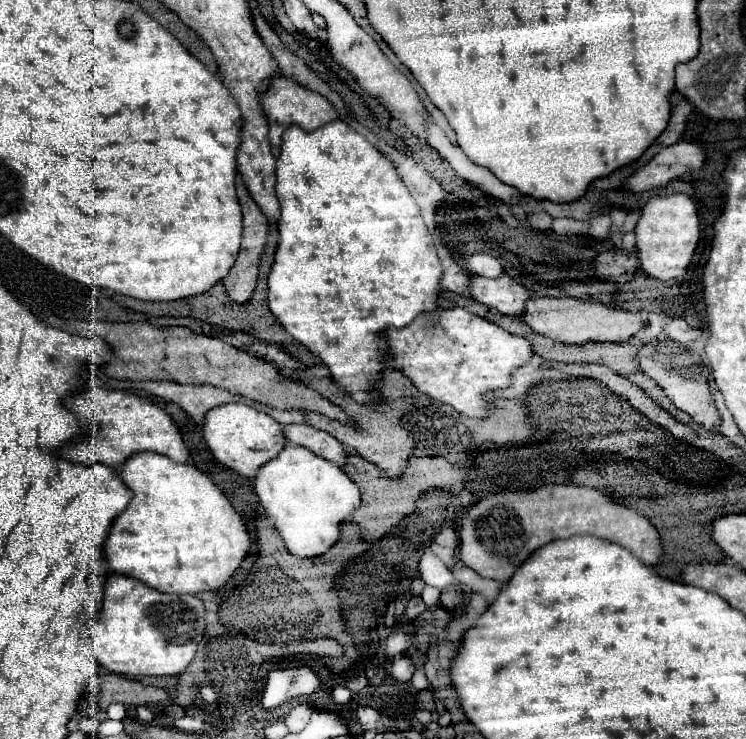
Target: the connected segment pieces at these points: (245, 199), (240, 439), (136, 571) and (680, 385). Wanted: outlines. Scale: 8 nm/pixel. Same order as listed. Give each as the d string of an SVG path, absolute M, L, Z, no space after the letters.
M237 177L237 197L239 197L239 203L243 207L243 241L241 241L241 253L239 253L233 269L229 271L229 275L223 279L223 285L225 285L229 297L235 303L247 303L247 301L251 301L253 291L255 291L255 285L257 285L259 263L261 263L261 257L265 253L265 243L267 243L267 231L269 231L269 227L267 227L265 215L261 213L261 209L251 199L251 195L245 189L241 177Z
M245 403L221 405L209 411L203 425L203 439L219 463L247 479L253 479L257 471L267 461L275 459L287 445L283 427L267 413L261 413Z
M137 453L129 457L121 467L121 479L135 495L127 509L113 521L103 545L107 565L115 573L139 579L161 593L197 595L225 587L225 579L231 579L241 567L241 561L251 553L247 525L225 493L197 467L175 463L159 453Z
M665 339L643 345L639 349L637 363L641 365L641 369L645 369L645 375L653 377L653 381L657 381L665 389L665 393L673 399L677 409L689 413L695 419L695 423L699 423L705 429L715 429L721 425L721 415L715 407L715 399L709 387L709 367L699 355L691 353L681 343Z

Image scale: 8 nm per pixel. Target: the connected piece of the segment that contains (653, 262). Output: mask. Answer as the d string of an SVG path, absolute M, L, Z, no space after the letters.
M683 193L669 195L669 197L653 197L643 207L643 215L635 227L635 233L637 233L641 267L649 277L655 277L661 281L683 277L687 267L691 265L693 253L701 239L697 207L693 199Z

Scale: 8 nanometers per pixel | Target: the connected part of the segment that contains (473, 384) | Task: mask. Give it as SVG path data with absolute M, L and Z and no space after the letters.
M459 307L441 311L441 321L437 325L429 323L429 317L421 315L417 317L417 321L413 321L407 327L401 327L401 329L391 327L385 339L393 351L391 361L395 363L397 371L409 377L413 385L421 389L423 393L427 393L429 397L451 405L453 409L457 409L459 413L467 417L487 417L489 401L485 399L485 395L489 395L495 389L507 389L511 385L513 371L527 365L533 357L533 347L527 339L511 335L505 329L501 329L499 325L479 315L473 315L467 309L459 309Z

